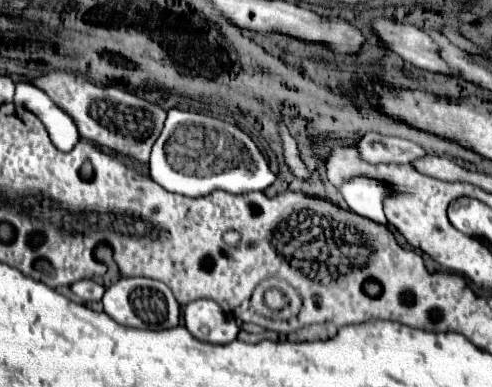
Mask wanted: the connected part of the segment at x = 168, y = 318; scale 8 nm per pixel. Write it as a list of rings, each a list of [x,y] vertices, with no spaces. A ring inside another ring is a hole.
[[[123,277],[113,283],[103,295],[105,313],[121,325],[139,327],[139,329],[171,329],[179,325],[179,303],[173,297],[171,289],[155,279],[147,277]]]

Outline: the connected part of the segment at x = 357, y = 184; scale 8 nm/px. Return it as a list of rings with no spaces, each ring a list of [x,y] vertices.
[[[353,177],[345,181],[339,191],[343,193],[351,211],[367,219],[375,219],[377,223],[387,223],[383,213],[383,197],[389,193],[389,189],[385,183],[367,177]]]

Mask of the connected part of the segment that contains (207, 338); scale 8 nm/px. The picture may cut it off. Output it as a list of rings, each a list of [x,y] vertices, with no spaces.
[[[209,299],[189,303],[183,311],[183,321],[189,333],[205,343],[231,343],[239,333],[235,319]]]

